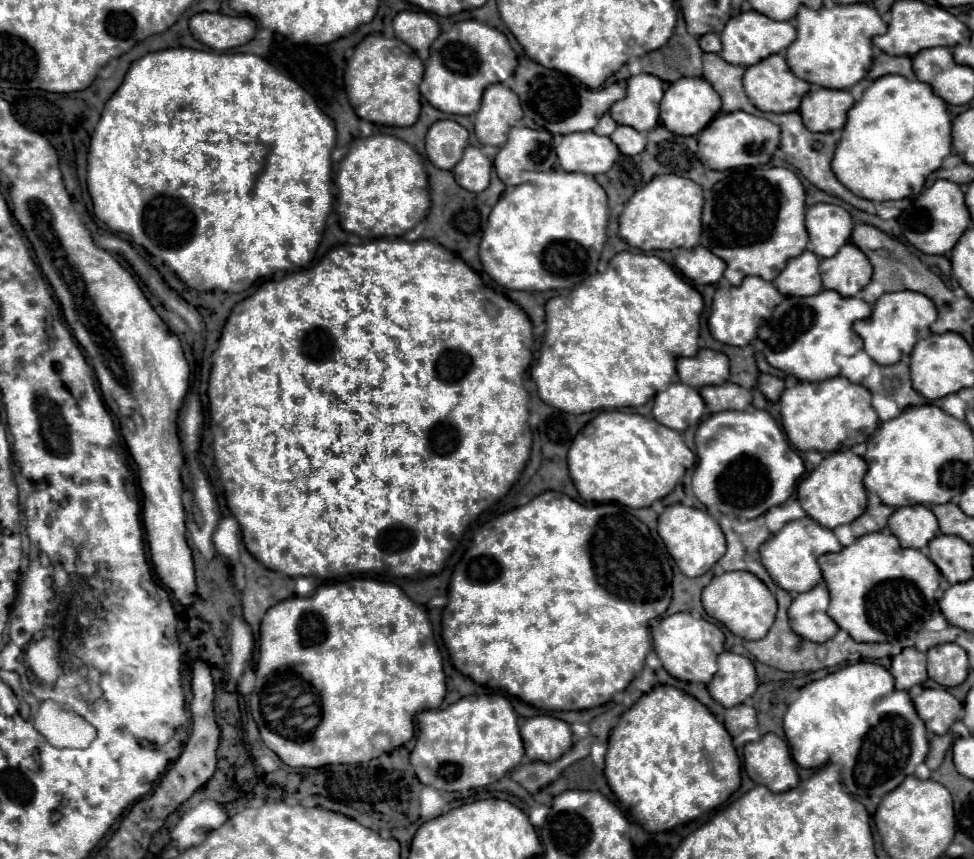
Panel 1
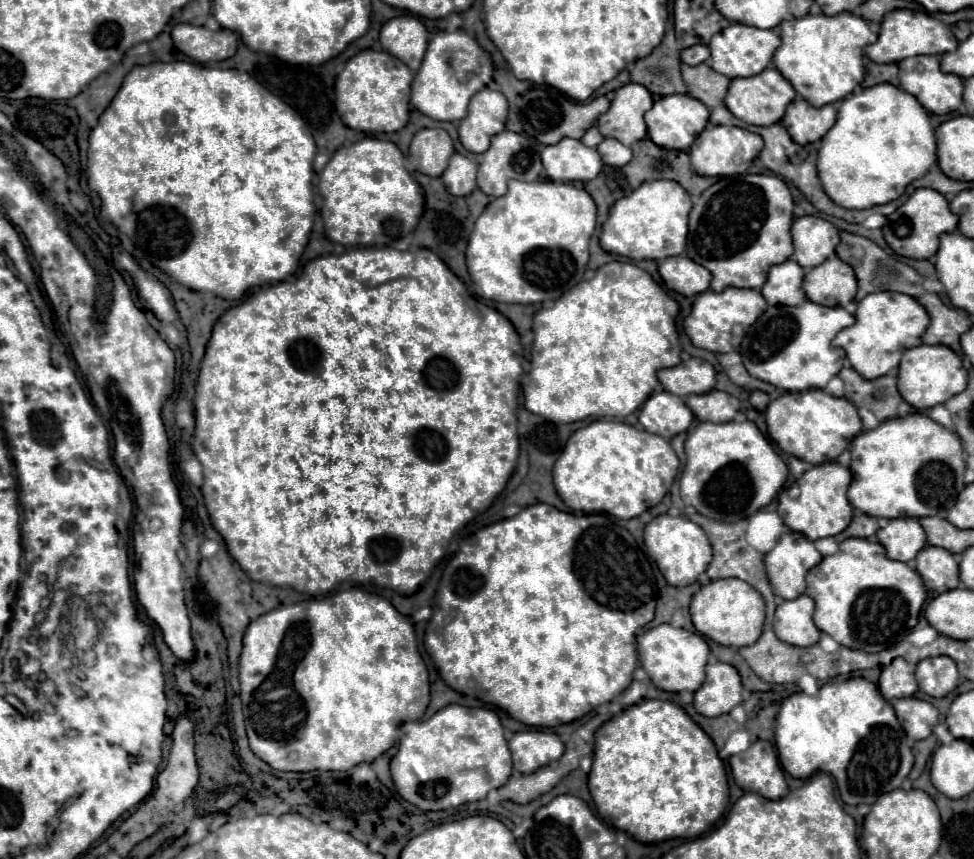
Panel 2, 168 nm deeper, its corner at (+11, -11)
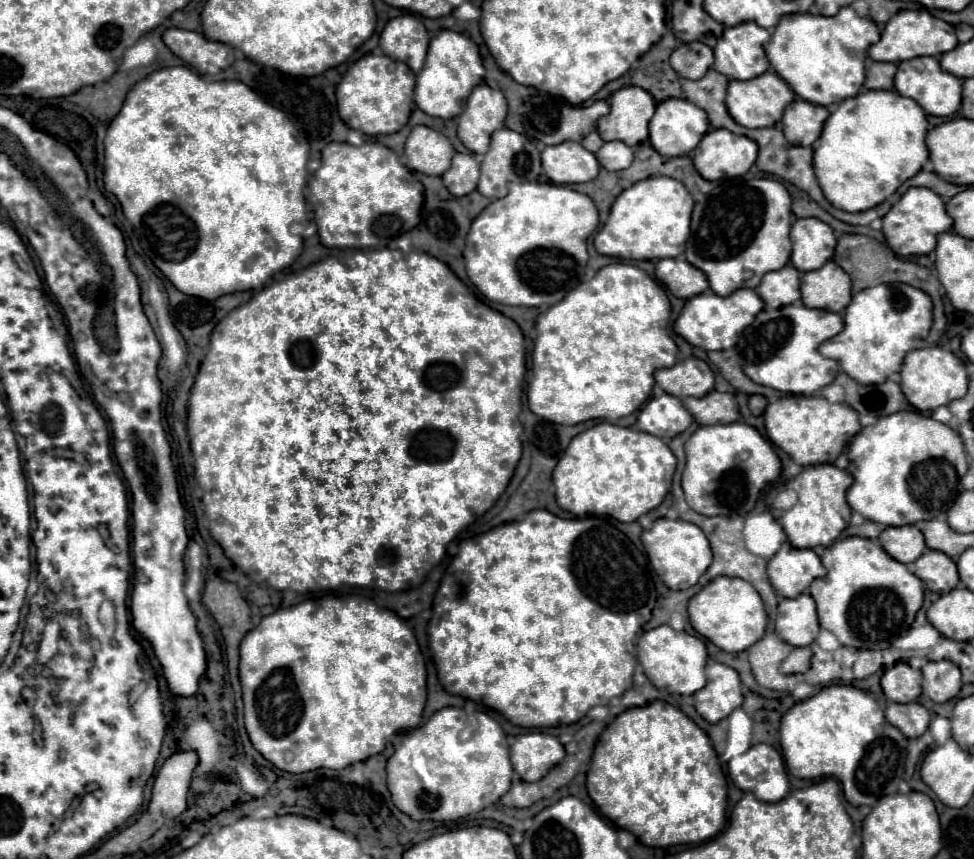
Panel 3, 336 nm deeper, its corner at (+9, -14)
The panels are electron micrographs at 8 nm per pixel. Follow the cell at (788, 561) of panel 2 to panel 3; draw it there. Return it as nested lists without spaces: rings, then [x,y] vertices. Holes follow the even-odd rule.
[[[788,542],[782,544],[778,554],[768,562],[768,578],[776,594],[784,598],[796,598],[802,594],[814,578],[826,576],[826,568],[820,558],[808,548],[790,548]]]

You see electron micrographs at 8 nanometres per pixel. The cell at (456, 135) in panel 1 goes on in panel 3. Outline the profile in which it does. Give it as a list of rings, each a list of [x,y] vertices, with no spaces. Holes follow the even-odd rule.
[[[414,126],[404,144],[404,156],[410,170],[442,176],[450,168],[454,148],[444,134],[428,126]]]

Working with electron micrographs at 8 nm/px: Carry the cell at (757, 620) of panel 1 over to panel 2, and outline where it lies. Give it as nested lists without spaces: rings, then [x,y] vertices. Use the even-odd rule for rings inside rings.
[[[716,579],[704,585],[690,603],[690,615],[694,627],[708,639],[726,647],[748,647],[762,635],[762,625],[766,617],[764,599],[760,593],[742,579]]]

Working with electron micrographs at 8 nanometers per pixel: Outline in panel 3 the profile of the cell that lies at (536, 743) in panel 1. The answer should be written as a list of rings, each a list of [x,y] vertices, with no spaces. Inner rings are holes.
[[[542,732],[520,734],[510,748],[510,762],[524,782],[544,778],[564,758],[564,746],[556,736]]]

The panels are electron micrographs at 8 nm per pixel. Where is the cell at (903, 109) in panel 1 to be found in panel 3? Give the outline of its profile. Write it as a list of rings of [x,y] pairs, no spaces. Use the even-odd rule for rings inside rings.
[[[862,90],[854,98],[846,98],[840,102],[838,110],[828,116],[824,122],[822,136],[818,140],[818,148],[814,150],[814,172],[818,184],[826,196],[826,200],[840,210],[846,212],[862,212],[878,206],[886,200],[886,196],[894,194],[902,182],[918,174],[928,160],[926,150],[926,132],[928,122],[924,110],[912,98],[900,96],[890,90]]]

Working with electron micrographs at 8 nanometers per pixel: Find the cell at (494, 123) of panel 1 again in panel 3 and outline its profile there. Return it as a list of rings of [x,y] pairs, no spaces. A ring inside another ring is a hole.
[[[478,84],[468,100],[464,112],[458,116],[458,138],[476,154],[486,154],[490,146],[490,134],[504,126],[506,98],[500,90],[486,84]]]

